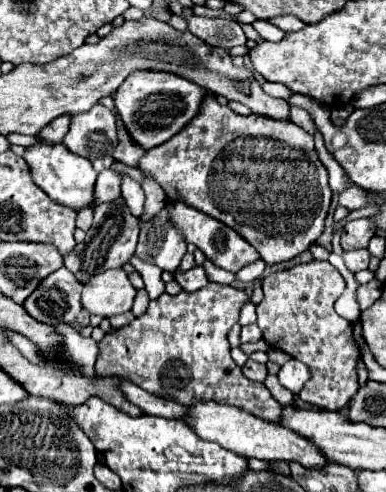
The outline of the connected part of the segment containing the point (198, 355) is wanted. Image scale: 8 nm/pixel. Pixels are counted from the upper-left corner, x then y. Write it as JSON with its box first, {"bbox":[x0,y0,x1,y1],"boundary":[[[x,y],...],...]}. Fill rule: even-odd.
{"bbox":[96,283,282,423],"boundary":[[[208,283],[208,287],[202,287],[200,291],[194,291],[194,293],[182,291],[174,297],[168,293],[162,293],[158,299],[150,301],[142,317],[136,317],[130,325],[116,329],[112,335],[106,335],[102,339],[96,371],[100,375],[120,375],[124,379],[130,379],[138,387],[146,389],[148,393],[160,395],[164,399],[172,399],[188,407],[204,401],[216,401],[224,405],[236,405],[260,419],[280,423],[280,417],[282,417],[280,403],[272,399],[264,383],[252,383],[250,379],[244,379],[240,367],[230,357],[230,345],[226,339],[226,333],[232,329],[232,325],[238,323],[240,309],[248,301],[250,297],[244,291],[234,289],[230,285],[220,285],[220,283]]]}

